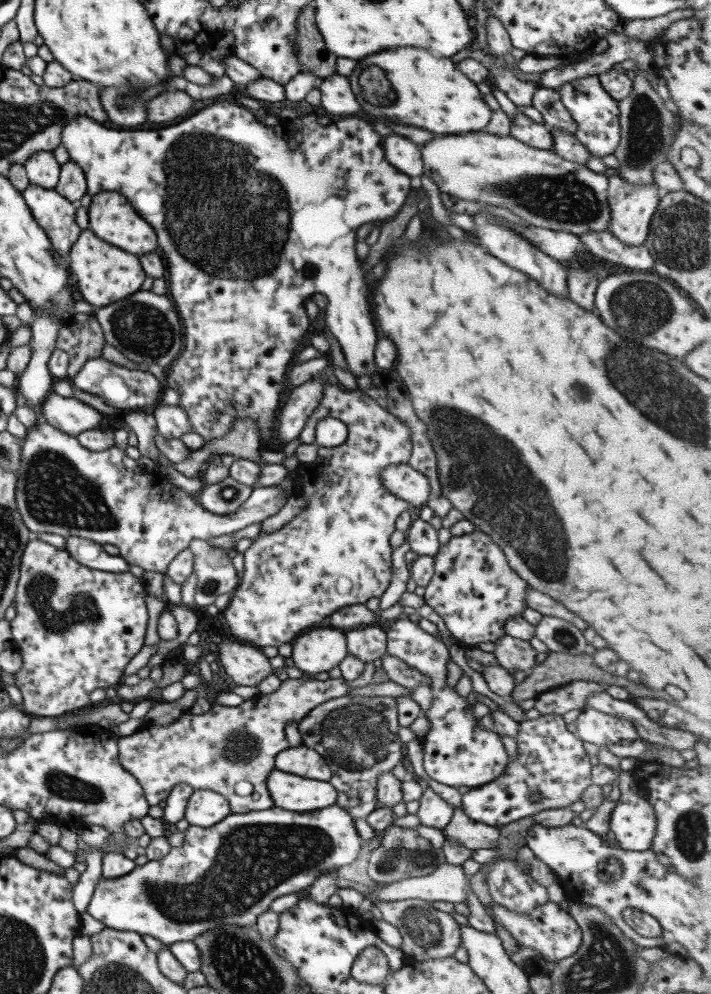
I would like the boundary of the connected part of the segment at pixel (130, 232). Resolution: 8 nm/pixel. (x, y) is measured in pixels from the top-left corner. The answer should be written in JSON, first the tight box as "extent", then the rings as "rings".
{"extent":[87,192,156,254],"rings":[[[98,192],[92,197],[92,203],[87,209],[89,212],[89,229],[102,240],[108,240],[110,244],[116,244],[118,248],[124,248],[130,254],[148,254],[156,250],[156,234],[152,226],[138,216],[138,212],[130,206],[126,196],[118,192]]]}

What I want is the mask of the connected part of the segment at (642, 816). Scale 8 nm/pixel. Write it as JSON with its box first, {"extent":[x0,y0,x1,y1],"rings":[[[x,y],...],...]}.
{"extent":[610,771,656,852],"rings":[[[622,771],[619,776],[619,799],[612,809],[610,830],[614,832],[614,838],[618,840],[620,848],[628,851],[642,852],[652,848],[652,841],[656,834],[656,814],[646,796],[641,797],[632,790],[636,786],[636,780],[631,771]]]}

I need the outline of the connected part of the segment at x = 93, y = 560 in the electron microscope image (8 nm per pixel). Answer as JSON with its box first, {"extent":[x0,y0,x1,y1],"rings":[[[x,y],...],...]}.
{"extent":[66,536,128,572],"rings":[[[70,536],[66,541],[66,550],[78,563],[104,572],[128,572],[128,563],[120,555],[110,555],[103,545],[91,540]]]}

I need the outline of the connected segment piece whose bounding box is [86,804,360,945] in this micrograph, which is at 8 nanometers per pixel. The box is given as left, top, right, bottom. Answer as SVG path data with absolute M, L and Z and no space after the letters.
M334 804L310 812L286 812L286 810L280 810L280 808L268 808L268 810L262 810L262 812L231 812L230 815L224 817L218 824L214 824L208 828L190 825L189 829L185 832L182 846L171 847L170 852L164 858L148 861L143 866L136 865L130 873L124 876L100 879L86 911L92 918L100 920L106 928L114 928L114 930L118 931L138 932L141 935L148 934L148 936L153 936L156 940L160 940L160 942L168 945L175 942L193 941L198 935L220 925L255 926L257 918L263 912L268 911L272 901L285 895L306 892L318 876L337 872L342 866L348 866L348 864L352 864L356 860L358 852L360 852L360 834L356 830L354 821L355 818L352 818L346 809Z

